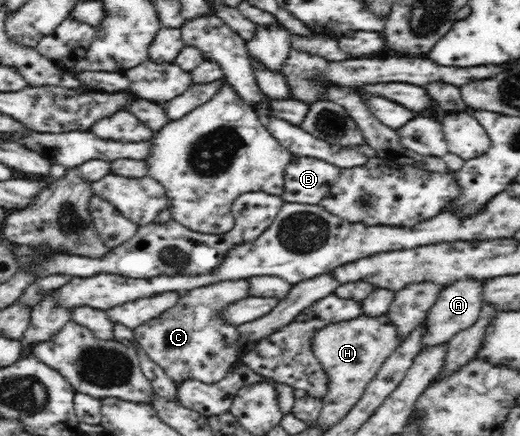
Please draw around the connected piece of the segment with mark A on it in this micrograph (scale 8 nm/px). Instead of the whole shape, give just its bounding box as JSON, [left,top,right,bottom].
[422,277,484,349]

